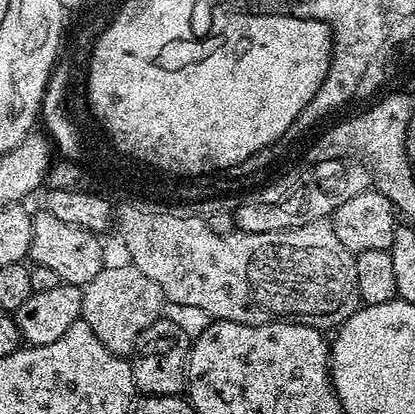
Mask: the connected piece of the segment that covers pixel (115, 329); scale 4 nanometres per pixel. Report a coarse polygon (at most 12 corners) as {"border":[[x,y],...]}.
{"border":[[131,264],[82,289],[81,319],[131,355],[164,313],[162,288]]}

